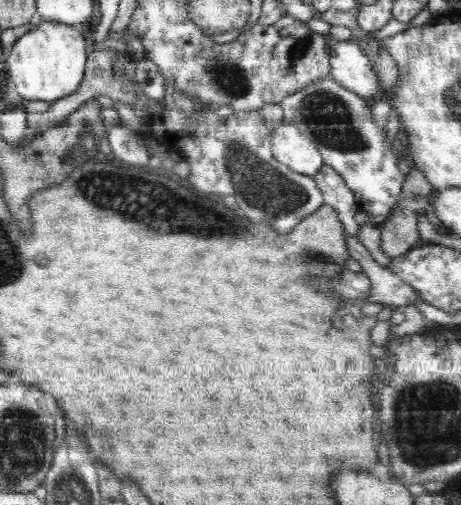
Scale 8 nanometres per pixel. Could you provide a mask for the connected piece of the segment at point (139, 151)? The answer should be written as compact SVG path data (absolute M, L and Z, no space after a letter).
M113 126L108 130L108 140L111 148L111 159L122 160L123 163L149 168L150 156L146 147L140 145L134 136L126 129L126 126Z

